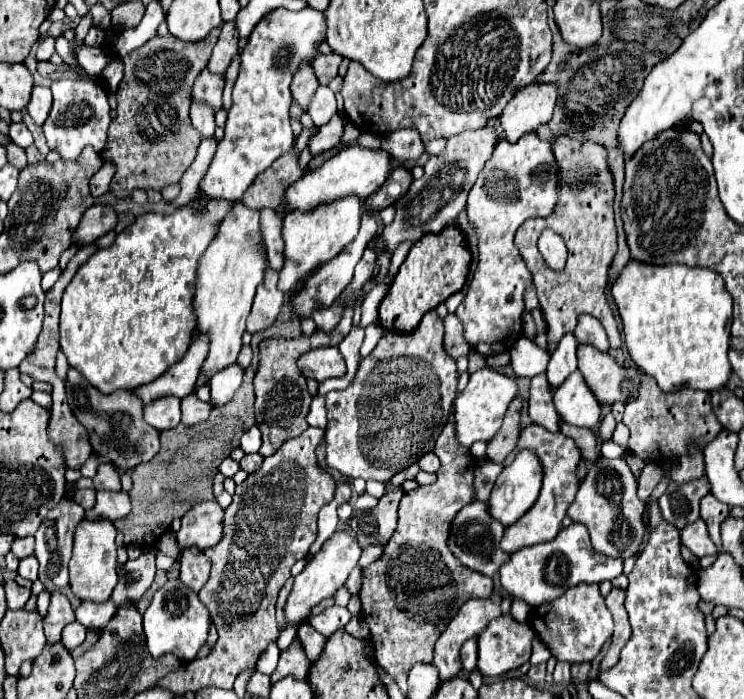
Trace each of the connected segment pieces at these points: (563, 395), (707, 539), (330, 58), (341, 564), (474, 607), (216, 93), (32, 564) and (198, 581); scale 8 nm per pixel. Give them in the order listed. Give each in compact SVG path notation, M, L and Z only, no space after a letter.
M579 370L573 372L560 387L555 389L553 402L557 414L567 424L581 428L595 428L601 422L601 402L593 396L591 388L585 384Z
M697 520L681 530L681 544L687 546L695 556L707 556L707 554L717 554L717 546L713 544L705 520Z
M331 52L331 54L319 54L313 58L313 70L317 74L317 80L321 86L327 86L335 76L337 76L337 68L341 64L341 56Z
M337 530L319 550L319 554L313 556L313 560L303 568L303 572L295 578L293 590L289 594L289 600L285 604L285 614L287 614L287 626L297 622L297 620L307 620L311 614L311 608L319 604L321 600L333 596L337 588L341 588L349 576L349 572L355 568L357 560L361 556L361 546L357 544L357 538L345 530Z
M493 592L489 598L467 600L457 616L449 622L445 632L439 636L433 650L433 664L439 668L441 680L453 678L461 672L459 650L469 636L479 636L485 626L501 614L501 592Z
M207 68L197 76L195 86L193 86L193 98L195 100L205 100L209 102L215 112L221 108L221 94L223 94L223 86L225 86L225 78L217 76L213 72L209 72Z
M31 554L31 556L27 556L25 560L21 560L21 564L19 564L19 570L17 570L21 576L25 576L25 578L29 578L29 580L37 580L37 572L39 572L39 564L37 564L37 558L35 558L35 554Z
M187 548L187 550L183 550L181 580L193 592L199 592L203 588L203 584L209 578L209 570L211 570L211 564L209 564L209 560L205 558L205 554L199 548Z

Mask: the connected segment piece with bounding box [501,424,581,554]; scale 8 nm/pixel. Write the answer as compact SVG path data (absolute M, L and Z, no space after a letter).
M531 424L527 428L523 428L521 438L519 438L519 448L529 448L529 450L537 452L537 456L543 462L545 478L543 478L541 494L539 494L537 502L533 504L533 508L525 516L521 516L521 520L517 520L517 524L509 524L509 528L505 528L501 548L509 554L513 554L525 546L553 540L557 536L557 532L561 530L561 522L565 518L565 512L579 490L579 480L575 476L575 470L581 460L581 452L571 438L567 438L563 434L553 434L539 424Z

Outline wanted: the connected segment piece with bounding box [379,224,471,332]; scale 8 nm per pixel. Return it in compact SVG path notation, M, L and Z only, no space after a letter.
M455 224L445 228L445 232L437 232L437 236L425 236L425 240L413 244L409 256L405 258L395 276L395 282L391 284L387 296L381 302L379 308L381 324L387 330L397 328L403 332L411 332L427 310L437 308L451 294L463 288L469 274L469 264L471 250L467 246L465 234Z

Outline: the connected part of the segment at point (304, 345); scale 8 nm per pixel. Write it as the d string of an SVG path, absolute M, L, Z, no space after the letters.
M345 310L345 316L341 324L331 332L325 334L319 328L311 336L301 336L301 338L267 338L259 344L259 368L255 374L255 418L257 426L263 434L263 446L259 448L261 456L271 456L285 440L299 436L309 424L305 420L311 404L311 394L307 392L307 382L303 374L297 368L297 358L317 346L337 346L351 330L351 320L353 312Z

